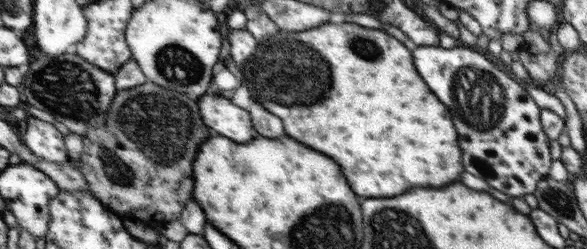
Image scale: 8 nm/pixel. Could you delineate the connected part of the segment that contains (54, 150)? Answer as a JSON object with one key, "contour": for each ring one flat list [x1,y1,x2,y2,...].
{"contour":[[29,116,26,132,22,135,25,145,51,163,63,163,69,159,63,133,50,121]]}

